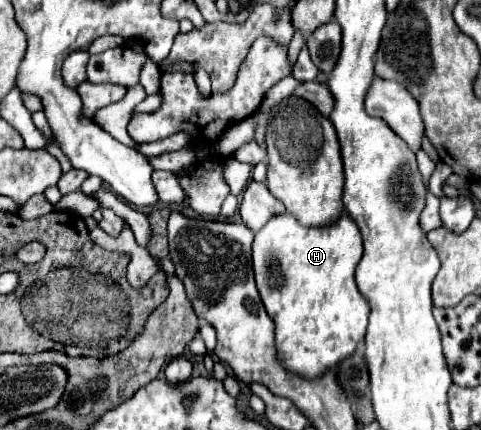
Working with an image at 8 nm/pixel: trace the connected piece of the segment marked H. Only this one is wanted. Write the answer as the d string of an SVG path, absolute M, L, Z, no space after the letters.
M290 213L272 217L266 227L262 227L252 245L252 261L256 285L266 307L266 313L272 317L276 329L276 349L278 361L298 373L300 377L322 377L330 367L336 367L346 357L352 357L358 349L358 343L364 341L368 327L368 303L358 293L354 281L354 269L362 257L362 237L356 223L344 213L342 219L330 227L302 227Z

